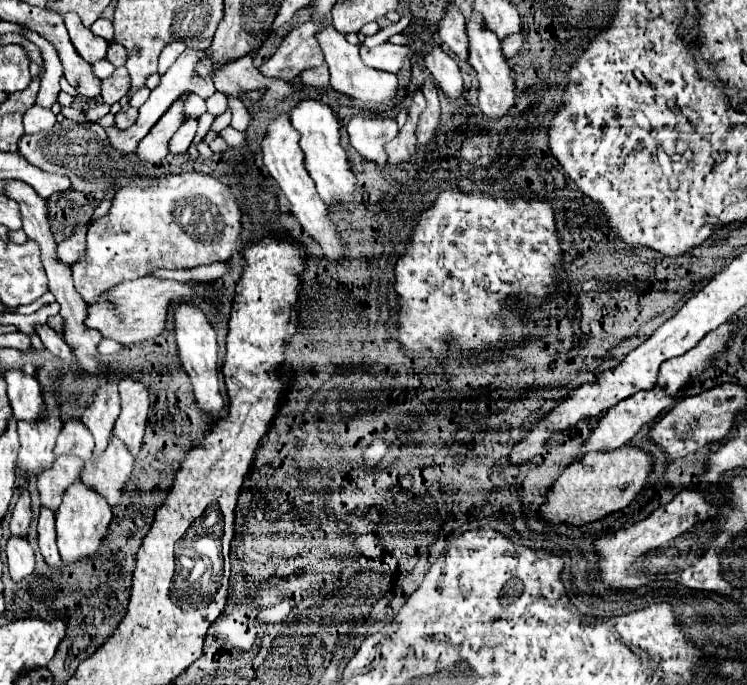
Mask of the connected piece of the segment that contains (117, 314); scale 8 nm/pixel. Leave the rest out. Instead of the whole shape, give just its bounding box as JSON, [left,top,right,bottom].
[87,276,207,346]

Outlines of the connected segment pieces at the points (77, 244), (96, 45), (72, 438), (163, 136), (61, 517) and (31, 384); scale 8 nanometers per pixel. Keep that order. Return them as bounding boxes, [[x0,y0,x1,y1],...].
[[57,226,87,266],[63,12,107,62],[55,418,95,460],[137,94,187,162],[57,478,113,562],[3,368,45,420]]

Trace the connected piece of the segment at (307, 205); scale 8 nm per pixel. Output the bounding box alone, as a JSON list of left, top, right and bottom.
[261,114,345,264]

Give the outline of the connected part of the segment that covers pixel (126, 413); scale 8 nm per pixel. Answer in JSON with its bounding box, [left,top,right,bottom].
[115,378,149,456]

